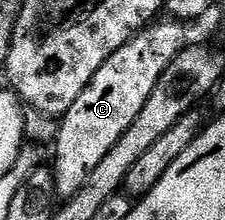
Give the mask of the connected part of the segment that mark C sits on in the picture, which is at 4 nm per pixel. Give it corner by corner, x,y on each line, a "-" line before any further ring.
174,19
166,20
146,26
136,33
129,43
125,43
125,47
118,49
101,67
101,71
93,75
85,91
77,95
77,103
73,103
73,107
69,107
69,111
63,114
58,122
60,125
55,133
55,165
53,164
56,198
66,199
77,195
77,191
81,191
81,187
89,179
89,171
95,170
100,165
101,159
105,159
105,155
113,151
117,139
121,139
125,131
129,131
133,119
141,115
141,107
145,107
149,95
153,95
153,87
161,79
169,63
173,63
175,56
188,44
189,38
183,30
186,28

